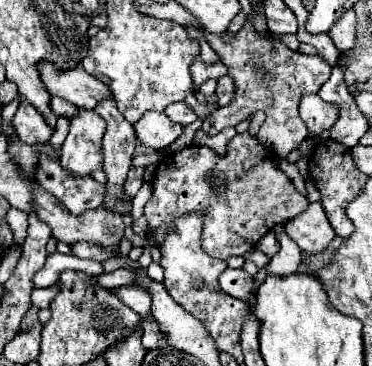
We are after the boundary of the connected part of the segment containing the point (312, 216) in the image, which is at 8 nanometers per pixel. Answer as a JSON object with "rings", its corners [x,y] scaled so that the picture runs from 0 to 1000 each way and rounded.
{"rings":[[[860,549],[833,555],[823,577],[780,598],[769,609],[769,637],[817,691],[866,691],[898,653],[898,626]]]}

